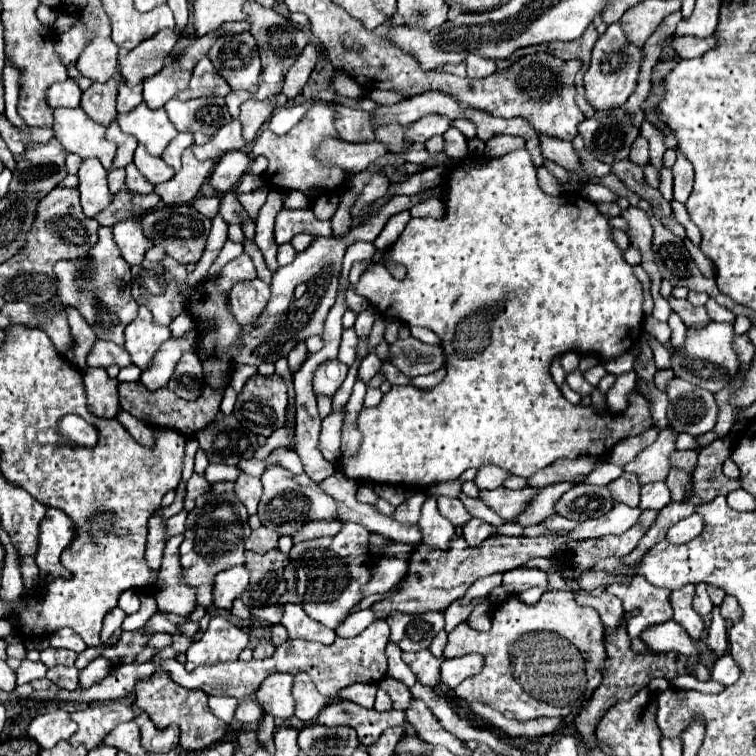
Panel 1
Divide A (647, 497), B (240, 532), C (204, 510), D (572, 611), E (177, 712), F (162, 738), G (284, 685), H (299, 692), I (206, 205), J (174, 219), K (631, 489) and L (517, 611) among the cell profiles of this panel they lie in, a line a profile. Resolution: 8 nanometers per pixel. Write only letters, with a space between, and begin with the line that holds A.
A
B C
D L
E
F
G
H
I
J
K

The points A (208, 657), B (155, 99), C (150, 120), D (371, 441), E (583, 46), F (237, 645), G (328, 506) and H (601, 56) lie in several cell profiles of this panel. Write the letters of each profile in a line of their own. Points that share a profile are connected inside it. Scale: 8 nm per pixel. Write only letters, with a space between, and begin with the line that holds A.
A F
B
C
D
E
G
H

